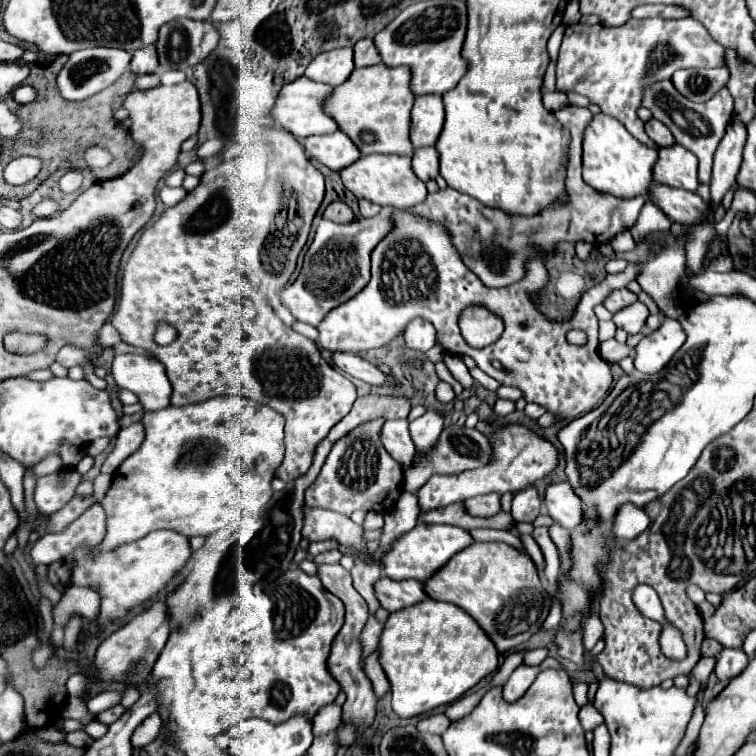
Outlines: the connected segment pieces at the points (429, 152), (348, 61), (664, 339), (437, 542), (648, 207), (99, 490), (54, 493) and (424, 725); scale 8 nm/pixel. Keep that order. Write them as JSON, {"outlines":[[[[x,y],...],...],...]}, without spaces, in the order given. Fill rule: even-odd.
{"outlines":[[[[434,147],[416,149],[412,155],[412,169],[424,183],[438,175],[438,151]]],[[[342,47],[342,49],[324,51],[318,57],[314,57],[314,61],[310,61],[306,69],[306,77],[336,87],[350,77],[352,69],[354,69],[352,47]]],[[[664,319],[662,325],[646,335],[636,345],[636,359],[634,367],[642,373],[658,373],[666,361],[682,347],[686,341],[686,333],[682,333],[682,325],[676,319]]],[[[418,523],[414,529],[410,529],[402,537],[398,537],[398,541],[394,541],[394,549],[390,549],[390,553],[386,553],[386,565],[382,565],[384,567],[384,575],[390,577],[390,579],[416,579],[416,581],[426,581],[454,553],[462,551],[470,543],[474,543],[474,539],[470,537],[470,533],[466,529],[460,529],[460,527],[454,527],[454,525],[428,525],[428,523]]],[[[650,201],[644,203],[640,217],[638,217],[638,225],[634,225],[634,229],[630,229],[632,237],[636,243],[646,241],[648,235],[652,233],[660,233],[664,229],[670,229],[672,221]]],[[[98,475],[94,479],[94,499],[96,499],[96,503],[100,503],[102,497],[106,497],[106,493],[110,489],[110,481],[112,481],[112,475]]],[[[40,477],[36,481],[36,489],[34,489],[34,499],[36,499],[36,507],[42,513],[54,513],[58,509],[62,509],[62,505],[66,505],[72,497],[74,497],[74,489],[60,489],[58,481],[52,481],[52,477]]],[[[434,713],[434,715],[418,721],[418,731],[432,733],[432,735],[442,735],[448,725],[450,725],[450,719],[444,713]]]]}

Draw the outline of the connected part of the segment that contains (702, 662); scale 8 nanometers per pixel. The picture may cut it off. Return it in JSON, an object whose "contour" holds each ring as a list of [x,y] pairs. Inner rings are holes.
{"contour":[[[714,657],[701,658],[691,672],[700,682],[707,681],[714,670],[715,663],[716,658]]]}

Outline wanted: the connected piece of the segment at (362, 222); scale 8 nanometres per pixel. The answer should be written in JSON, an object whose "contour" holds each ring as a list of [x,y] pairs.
{"contour":[[[382,207],[382,211],[376,217],[356,219],[350,225],[336,225],[326,219],[320,221],[316,237],[306,251],[304,269],[300,271],[298,279],[280,293],[282,303],[290,309],[296,321],[316,327],[330,309],[346,303],[368,285],[370,253],[376,247],[376,243],[388,233],[390,229],[388,219],[392,211],[394,211],[392,207]]]}

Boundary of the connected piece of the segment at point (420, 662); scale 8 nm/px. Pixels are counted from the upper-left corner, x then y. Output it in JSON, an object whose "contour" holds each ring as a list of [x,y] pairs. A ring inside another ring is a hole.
{"contour":[[[424,599],[390,613],[380,635],[378,661],[390,681],[394,713],[410,719],[456,701],[482,677],[494,673],[498,651],[464,609],[446,601]]]}

